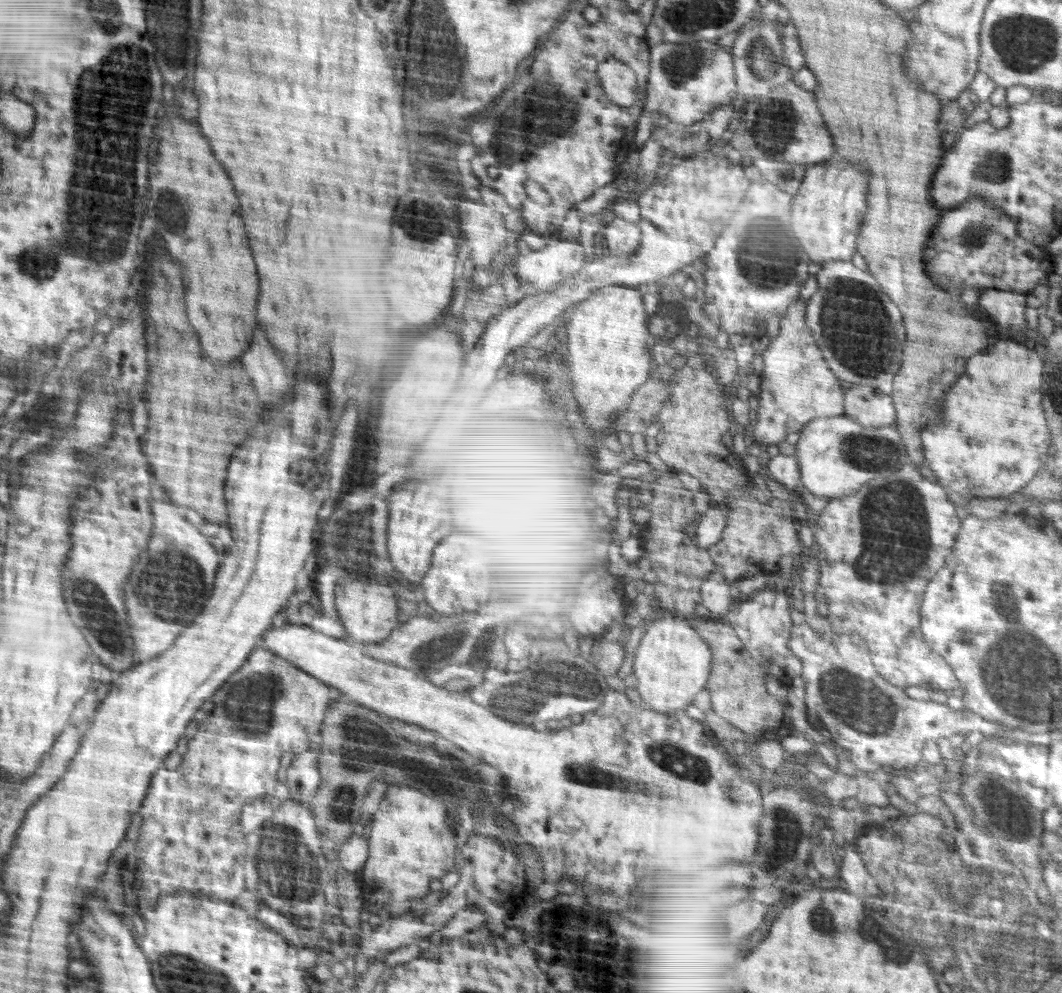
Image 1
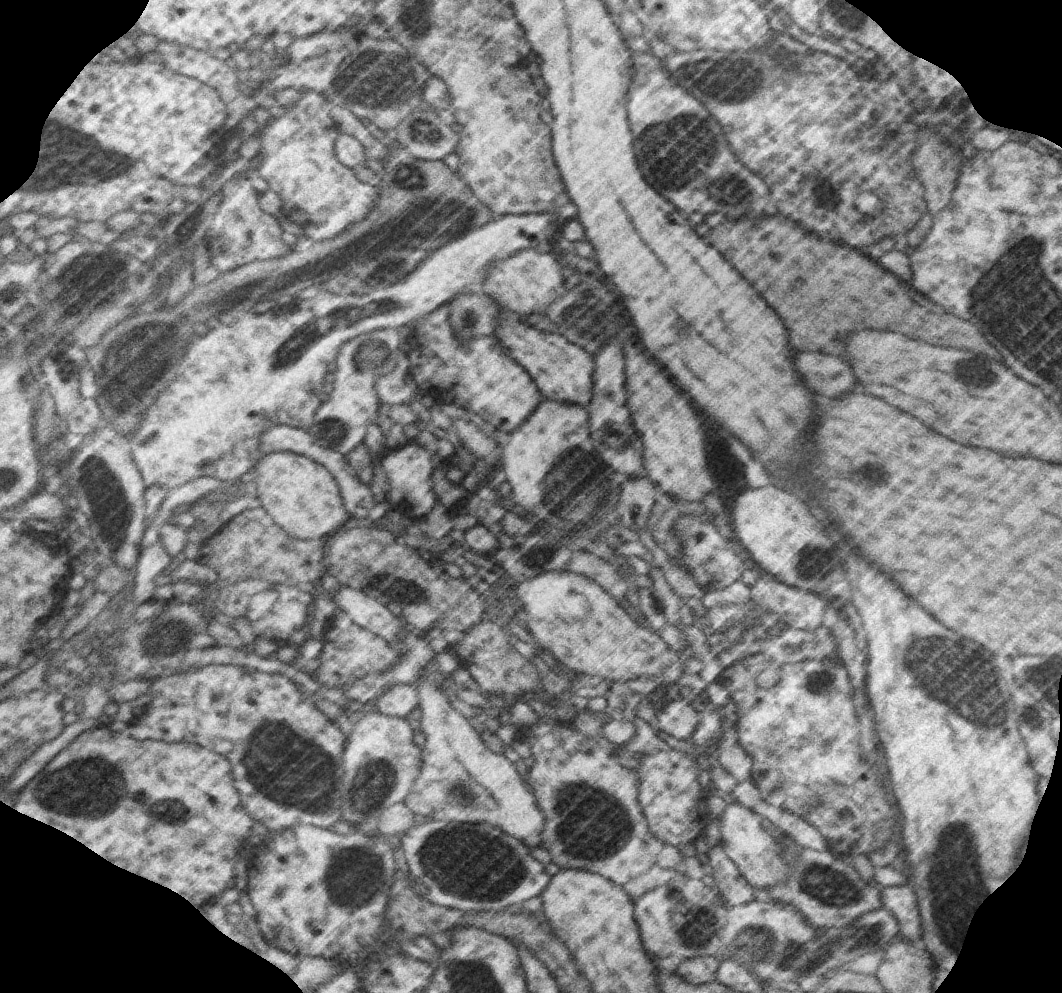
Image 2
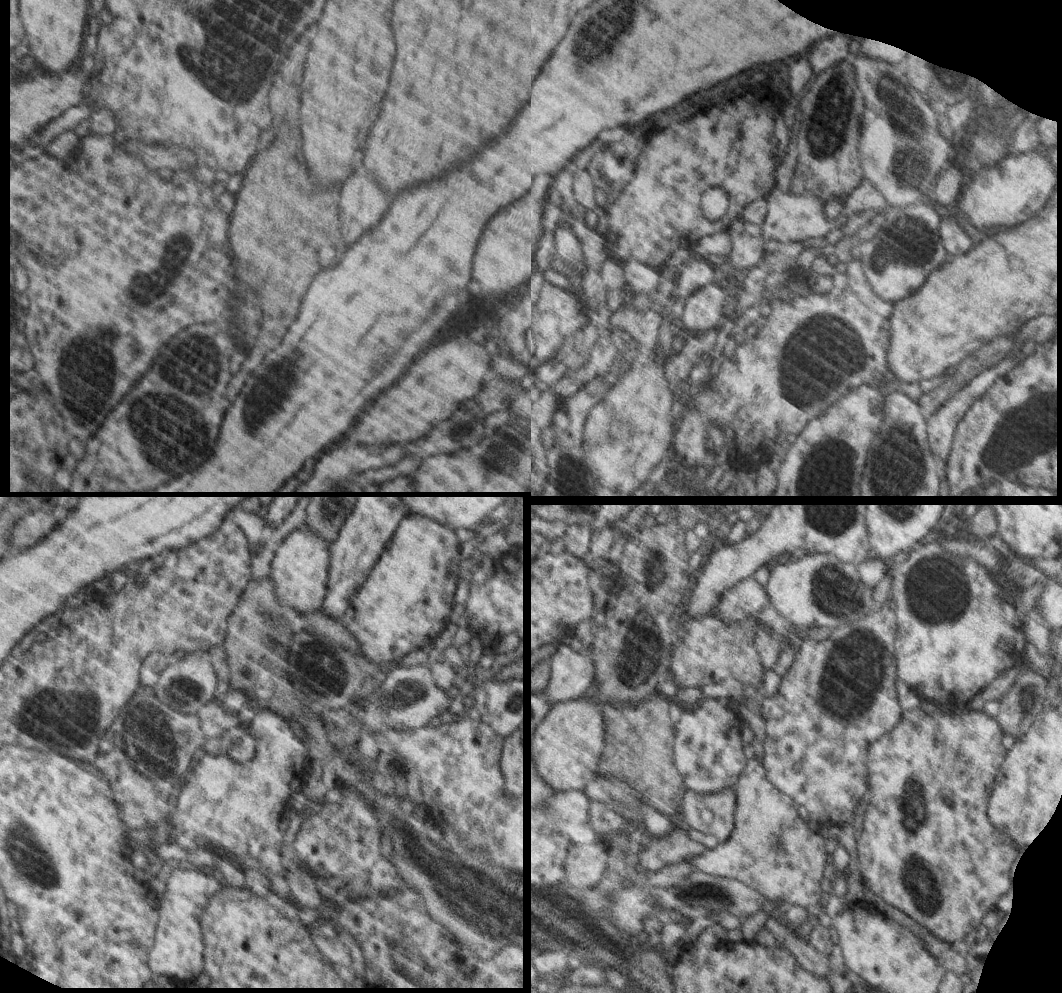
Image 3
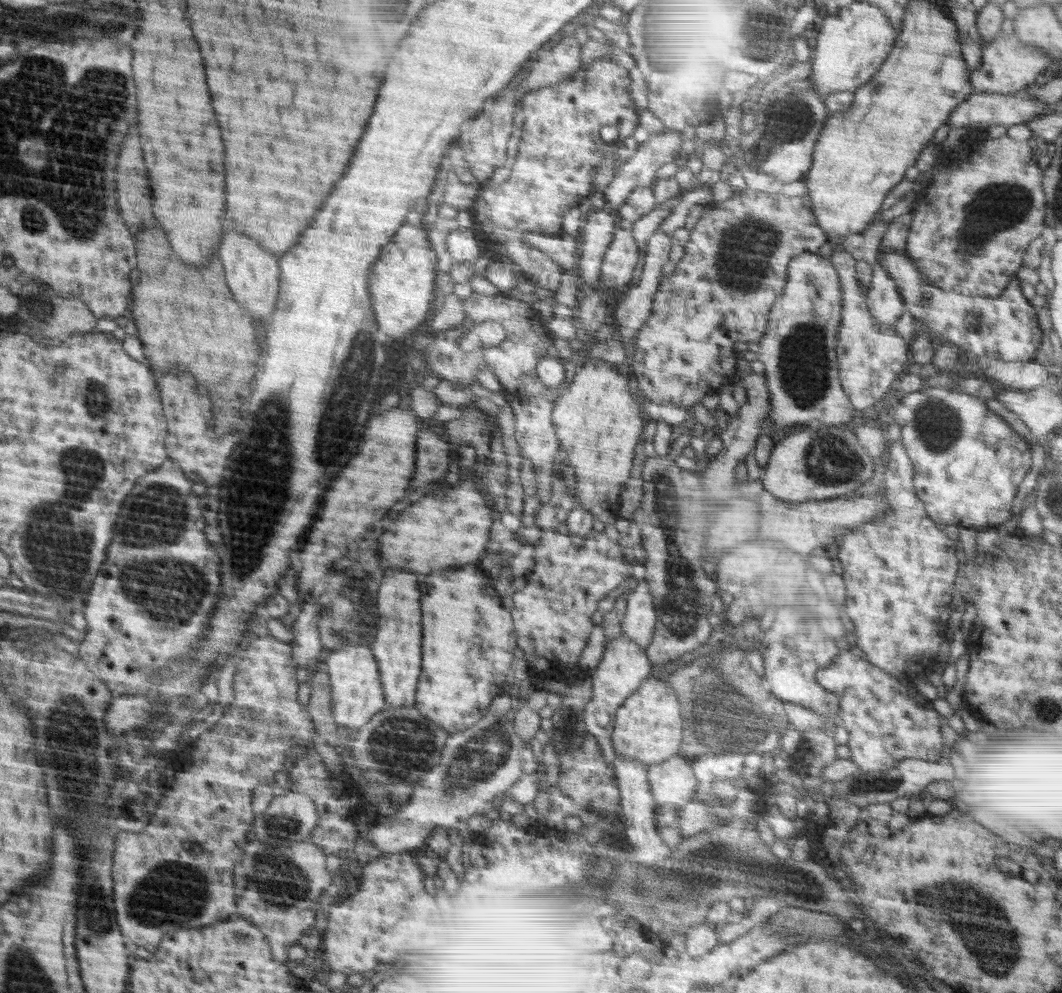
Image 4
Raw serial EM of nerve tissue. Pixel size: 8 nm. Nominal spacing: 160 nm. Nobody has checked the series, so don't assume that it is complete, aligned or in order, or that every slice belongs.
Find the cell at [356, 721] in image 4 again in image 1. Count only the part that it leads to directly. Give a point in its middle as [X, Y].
[368, 611]

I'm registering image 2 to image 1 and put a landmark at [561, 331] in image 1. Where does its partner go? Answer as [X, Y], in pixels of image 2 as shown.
[647, 618]

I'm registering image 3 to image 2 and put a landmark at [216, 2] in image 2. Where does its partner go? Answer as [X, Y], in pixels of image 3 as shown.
[114, 911]

